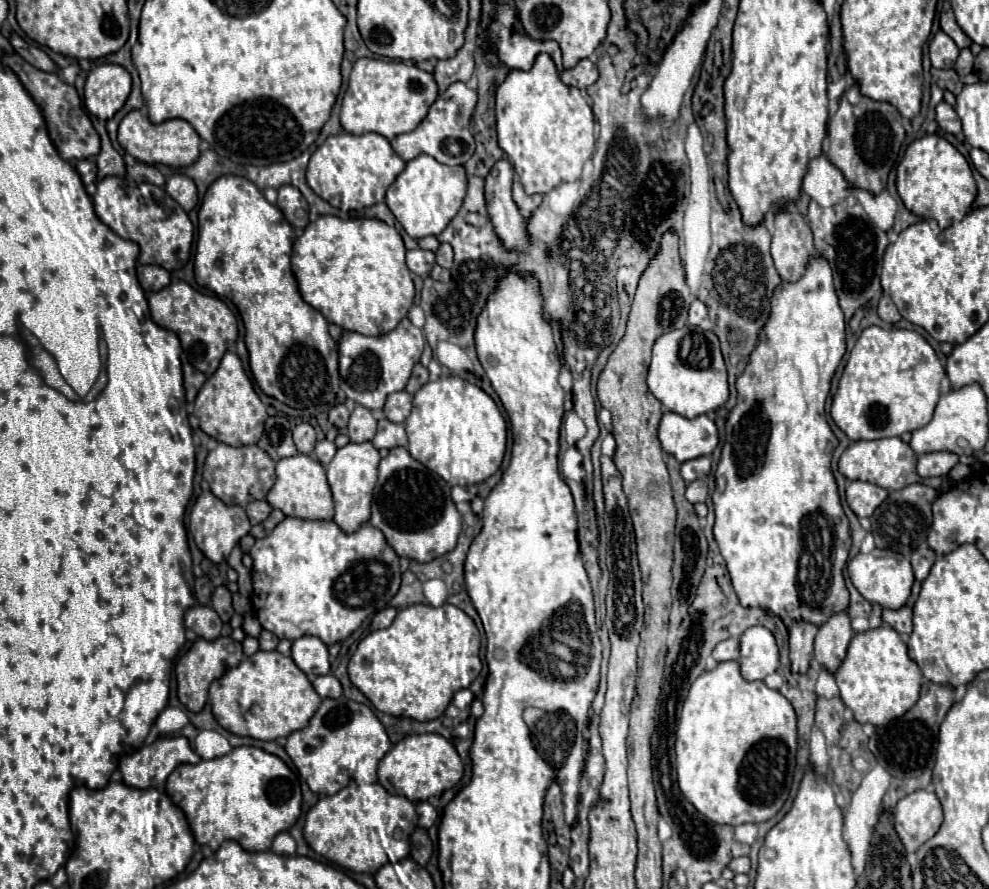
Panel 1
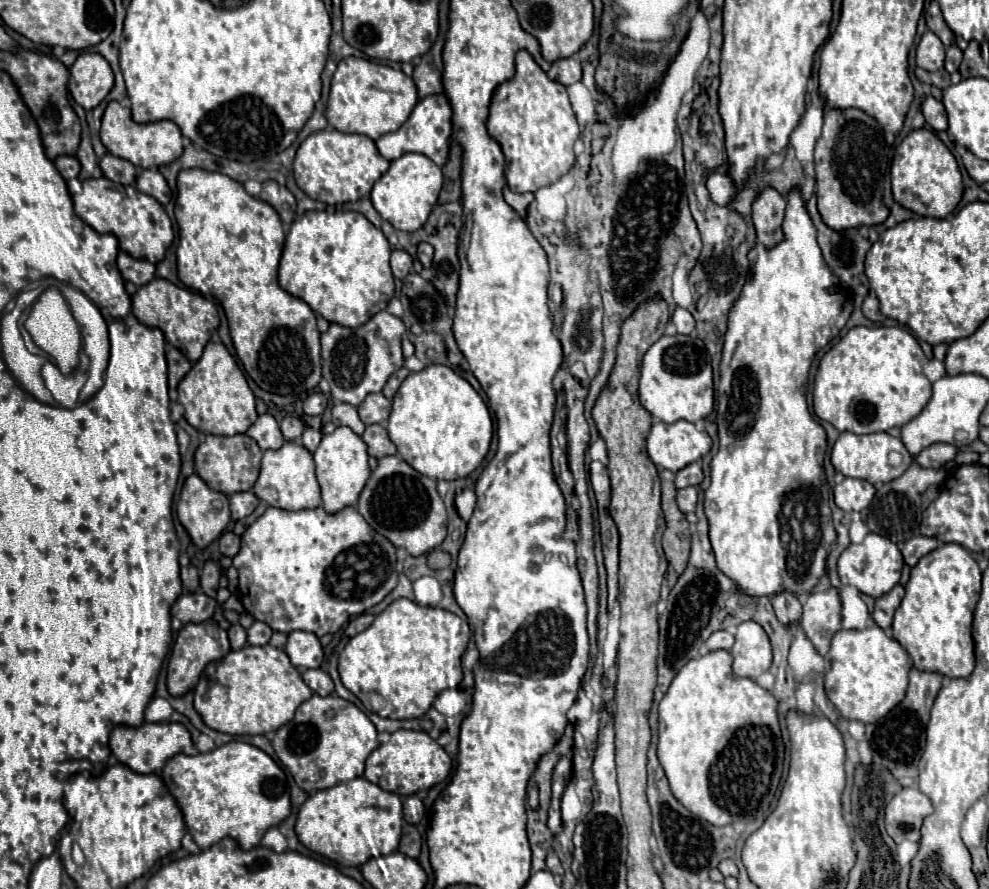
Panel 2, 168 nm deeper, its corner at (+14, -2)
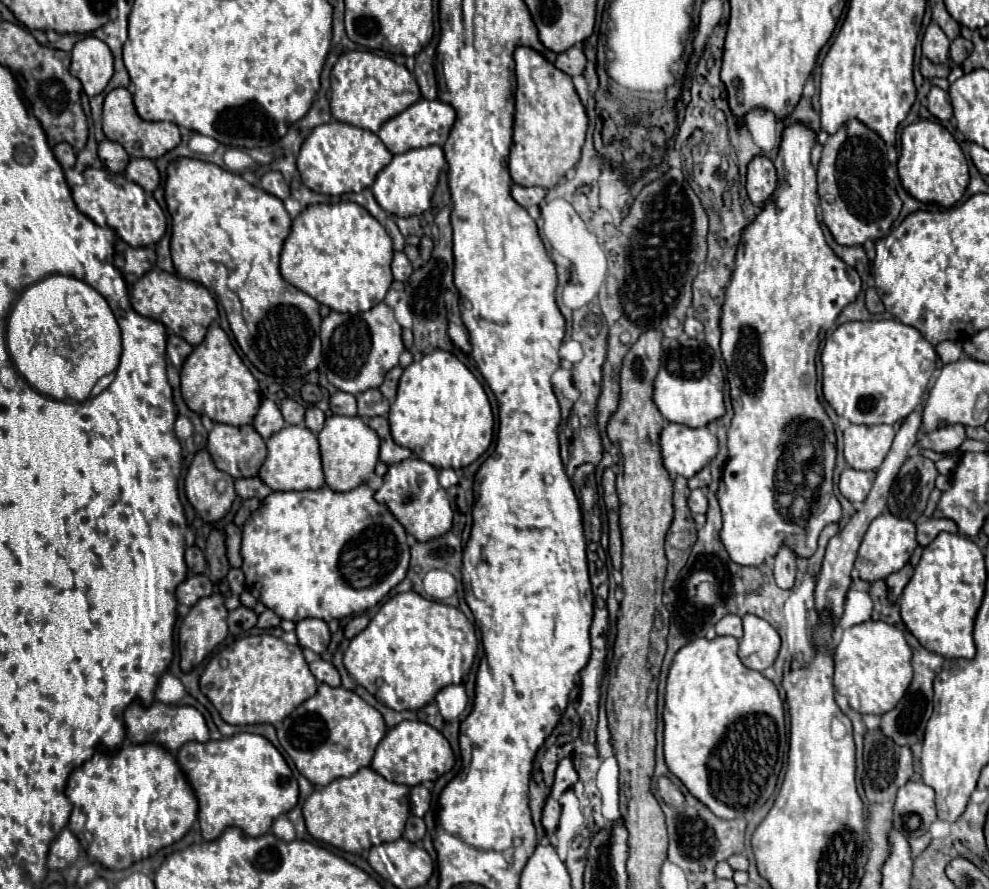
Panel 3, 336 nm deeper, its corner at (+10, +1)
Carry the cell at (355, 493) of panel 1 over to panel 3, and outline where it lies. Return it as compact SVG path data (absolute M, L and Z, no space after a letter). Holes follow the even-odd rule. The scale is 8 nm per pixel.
M359 415L327 417L325 425L317 437L319 437L319 445L321 445L325 483L333 491L351 491L351 489L371 481L373 469L379 461L379 437L373 429L369 429L369 425Z

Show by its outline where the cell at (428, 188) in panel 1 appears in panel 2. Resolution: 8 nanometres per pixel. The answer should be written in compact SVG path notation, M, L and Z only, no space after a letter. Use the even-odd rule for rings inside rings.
M403 154L391 162L391 168L375 182L371 190L371 202L375 210L387 220L395 230L415 232L425 226L431 210L437 204L439 192L443 186L443 174L437 164L433 164L423 154Z

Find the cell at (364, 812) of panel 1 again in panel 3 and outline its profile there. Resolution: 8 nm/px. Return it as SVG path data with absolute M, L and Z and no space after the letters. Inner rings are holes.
M361 767L355 775L335 779L309 795L303 805L303 815L307 831L315 839L349 853L363 853L365 849L395 841L403 835L409 817L409 787L387 781L371 767Z

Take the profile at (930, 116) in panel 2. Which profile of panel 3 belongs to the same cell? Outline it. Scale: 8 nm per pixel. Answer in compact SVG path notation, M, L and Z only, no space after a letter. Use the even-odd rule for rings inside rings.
M931 87L929 95L927 95L927 101L929 101L929 103L927 103L929 111L931 111L937 119L941 119L941 121L951 119L953 107L951 107L949 93L947 93L947 91L943 91L943 89L939 89L939 87Z

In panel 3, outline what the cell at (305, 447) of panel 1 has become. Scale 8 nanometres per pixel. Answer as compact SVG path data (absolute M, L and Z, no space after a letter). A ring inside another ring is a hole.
M283 399L281 401L281 413L287 425L301 425L305 417L305 407L297 403L295 399Z

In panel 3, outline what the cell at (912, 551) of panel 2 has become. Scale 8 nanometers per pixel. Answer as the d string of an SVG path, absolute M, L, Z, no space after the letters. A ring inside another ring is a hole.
M931 517L923 523L917 525L917 543L927 547L941 531L949 531L949 533L957 533L957 525L955 521L951 519L945 519L945 517Z

